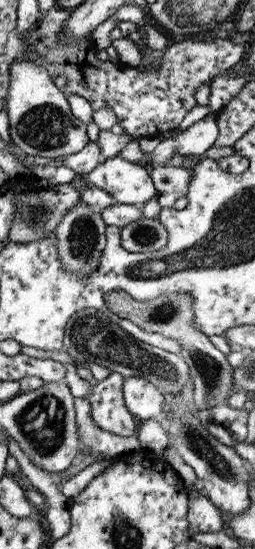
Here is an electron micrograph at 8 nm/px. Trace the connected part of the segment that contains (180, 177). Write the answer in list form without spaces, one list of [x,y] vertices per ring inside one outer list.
[[[193,156],[188,168],[178,168],[170,165],[151,166],[149,175],[156,188],[156,198],[161,208],[171,208],[173,202],[187,191],[187,182],[190,178],[192,167],[203,156]]]

